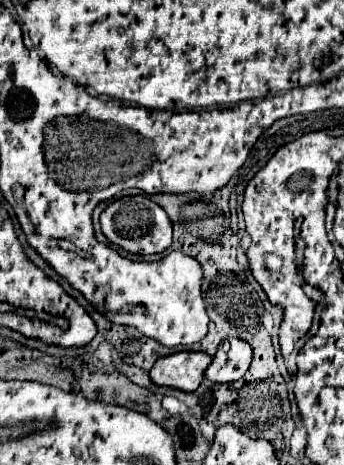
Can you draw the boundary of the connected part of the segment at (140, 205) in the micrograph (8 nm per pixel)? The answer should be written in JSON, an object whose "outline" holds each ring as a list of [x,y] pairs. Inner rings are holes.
{"outline":[[[128,195],[112,201],[100,215],[102,233],[118,247],[122,247],[128,253],[138,255],[154,255],[162,253],[172,243],[172,223],[166,215],[166,211],[150,201],[144,195]]]}

